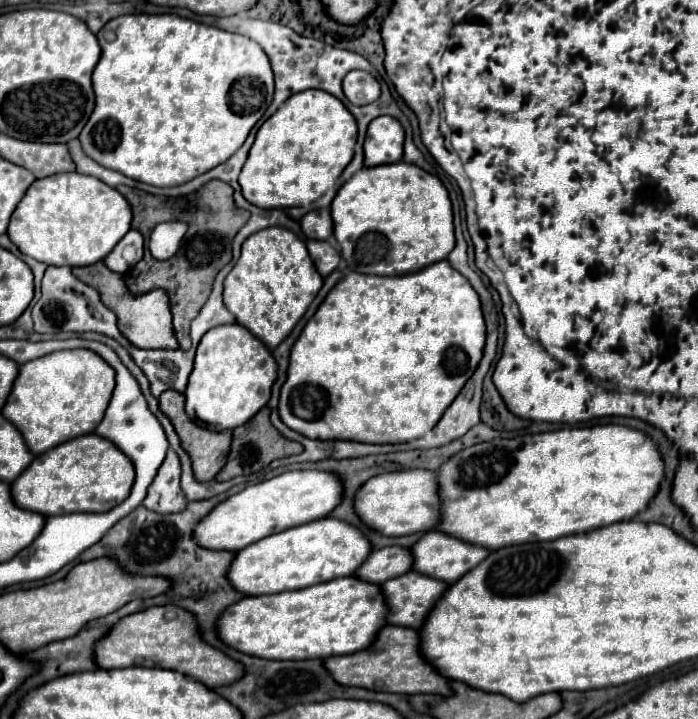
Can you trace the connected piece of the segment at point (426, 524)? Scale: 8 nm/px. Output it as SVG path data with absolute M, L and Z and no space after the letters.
M407 470L389 472L369 478L355 492L355 514L383 536L405 536L413 532L427 532L435 524L435 472Z

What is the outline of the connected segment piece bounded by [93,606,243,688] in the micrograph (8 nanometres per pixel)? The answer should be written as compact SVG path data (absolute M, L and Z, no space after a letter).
M151 606L121 618L101 640L97 640L93 652L95 664L103 670L129 666L165 668L199 680L207 688L231 684L231 680L239 680L239 676L243 676L243 666L227 658L221 650L205 644L199 638L195 616L177 606Z

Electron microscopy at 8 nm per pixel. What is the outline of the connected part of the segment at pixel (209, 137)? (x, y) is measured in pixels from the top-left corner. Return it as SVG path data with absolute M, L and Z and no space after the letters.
M135 14L135 16L119 16L119 20L111 20L107 22L99 34L99 46L101 46L101 60L97 62L95 70L93 70L93 88L95 88L95 110L91 114L91 118L87 120L83 132L79 134L83 152L93 158L97 164L109 168L109 170L117 170L133 180L151 184L151 186L179 186L185 184L187 180L193 180L195 176L215 168L219 162L227 160L235 150L241 148L241 144L245 142L245 138L249 136L251 128L257 124L257 120L265 114L269 102L273 100L273 92L275 92L275 82L273 82L273 70L269 64L267 54L263 52L263 48L251 40L245 38L241 34L231 34L225 32L221 28L215 26L205 26L187 18L181 18L177 14Z

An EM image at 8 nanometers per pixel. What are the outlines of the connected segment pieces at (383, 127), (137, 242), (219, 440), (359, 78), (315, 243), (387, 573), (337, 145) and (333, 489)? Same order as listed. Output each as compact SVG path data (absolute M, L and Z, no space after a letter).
M391 116L375 118L365 136L363 152L365 152L365 166L381 166L381 164L395 164L403 156L403 126Z
M129 230L119 240L119 244L105 256L103 262L109 270L119 272L119 274L127 274L129 268L133 268L143 258L143 250L145 250L145 244L143 244L141 232Z
M163 392L159 396L159 408L161 412L171 420L171 424L175 426L175 432L181 440L181 446L183 450L191 456L191 464L193 464L193 476L197 482L209 482L215 478L215 474L225 466L227 462L227 454L229 454L229 446L231 446L231 432L213 432L213 430L207 430L207 428L201 428L197 424L193 424L189 420L189 416L185 414L185 400L183 400L183 394L179 392Z
M353 70L343 78L343 92L351 104L363 106L375 102L381 94L381 88L379 82L369 72Z
M307 240L307 250L323 278L327 278L341 262L339 248L333 240Z
M389 546L373 550L371 556L367 556L367 560L355 570L355 576L371 584L383 584L383 580L391 580L403 572L409 572L411 564L413 560L407 548Z
M319 90L295 94L269 120L263 122L263 126L255 136L247 162L239 174L239 184L245 200L265 210L309 206L317 202L329 188L335 186L337 178L351 162L355 142L357 142L357 122L341 100Z
M321 470L285 472L271 480L253 484L243 492L219 502L219 506L215 506L203 520L199 520L193 532L193 540L207 550L239 552L265 536L313 522L317 518L325 518L339 502L341 482L337 476Z

